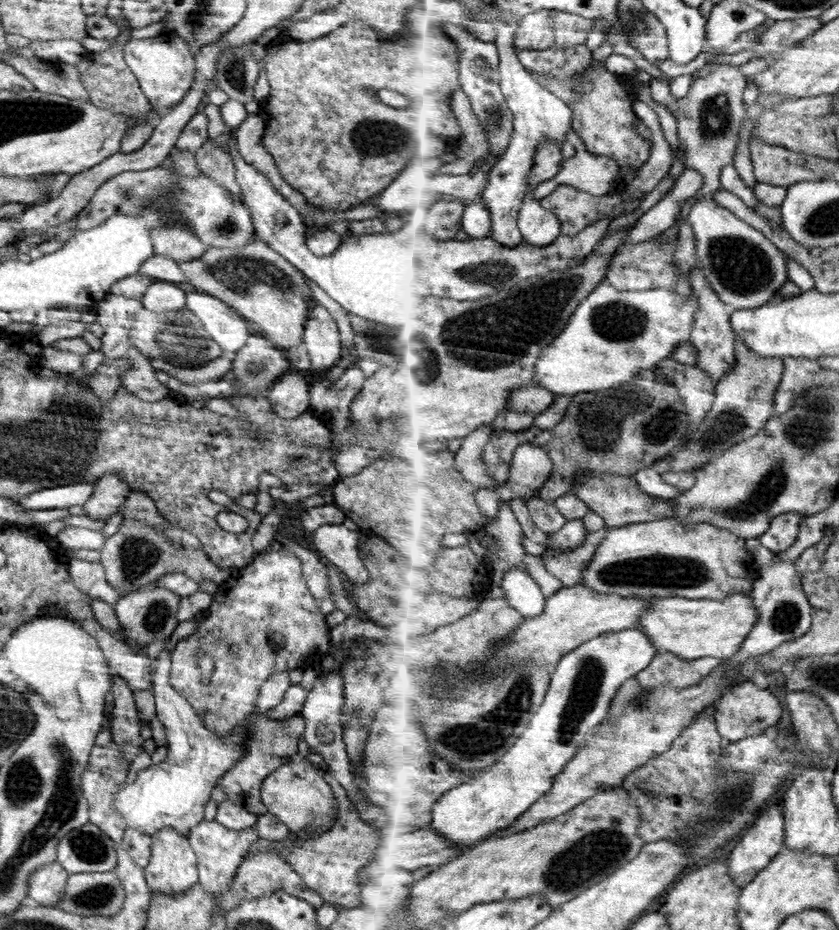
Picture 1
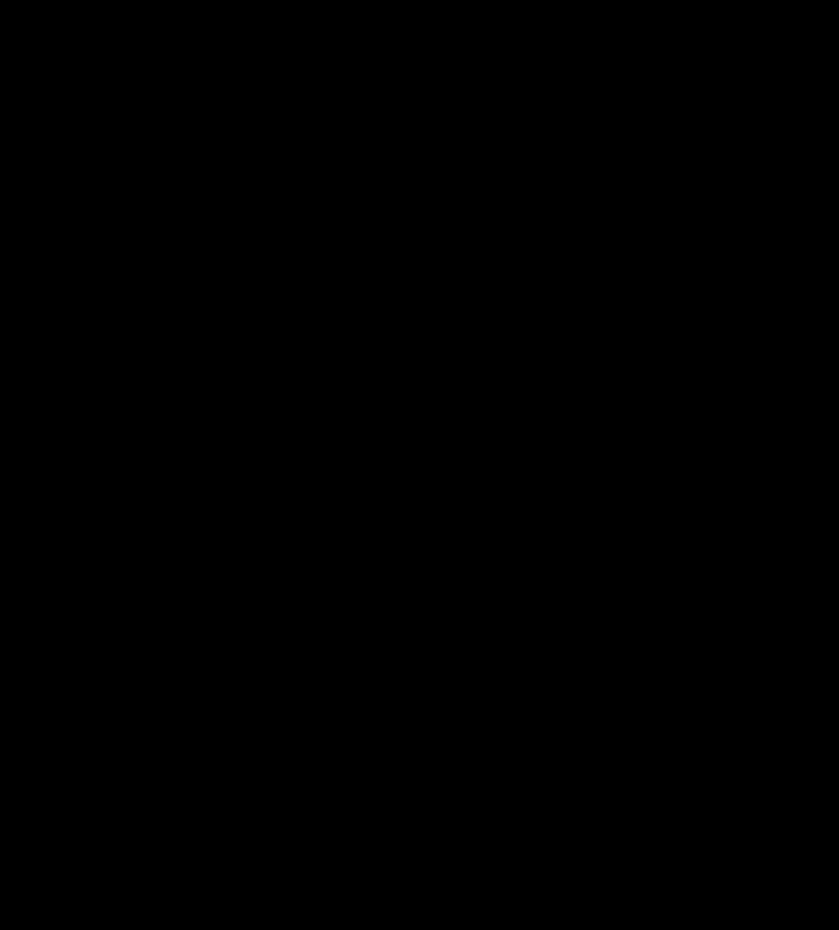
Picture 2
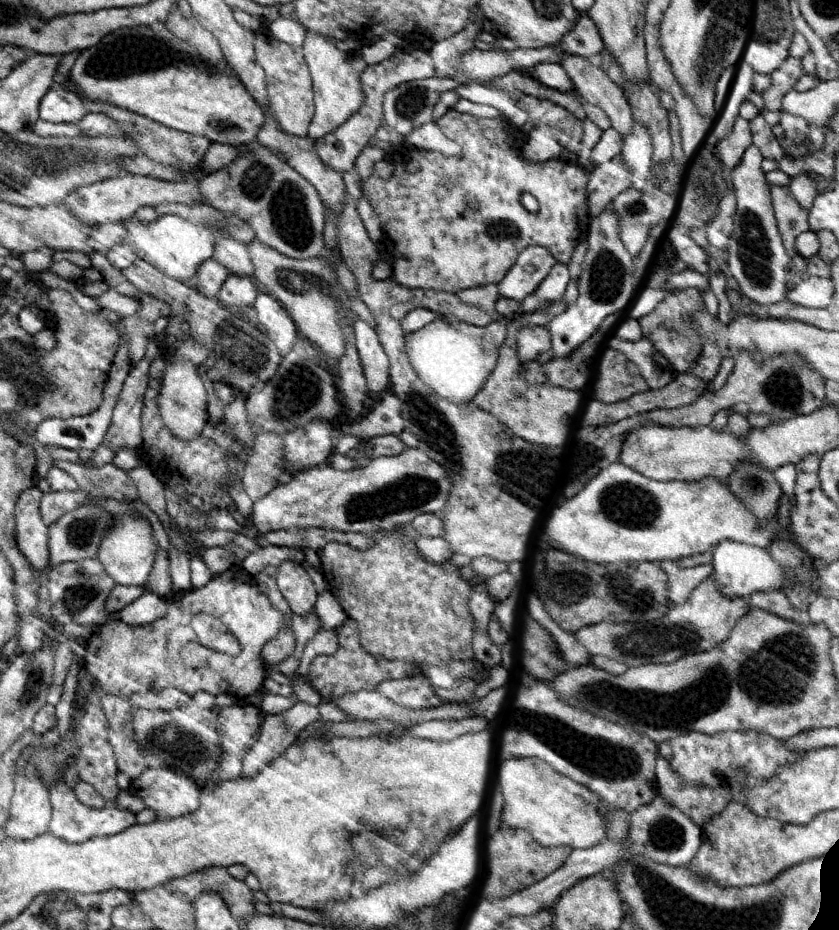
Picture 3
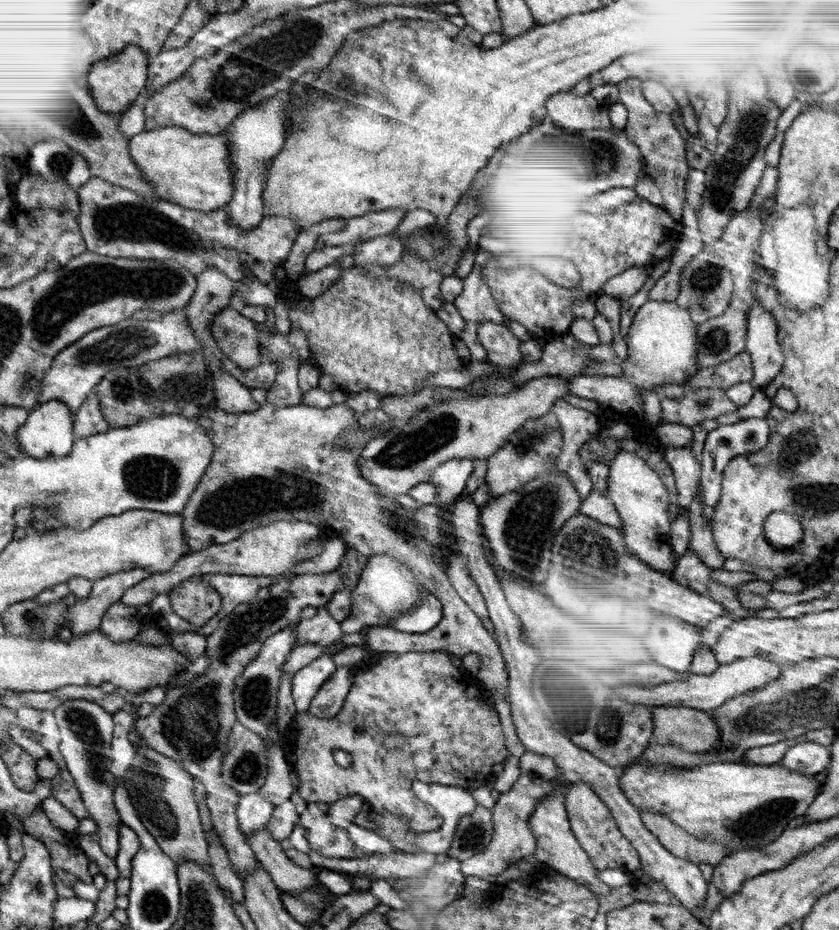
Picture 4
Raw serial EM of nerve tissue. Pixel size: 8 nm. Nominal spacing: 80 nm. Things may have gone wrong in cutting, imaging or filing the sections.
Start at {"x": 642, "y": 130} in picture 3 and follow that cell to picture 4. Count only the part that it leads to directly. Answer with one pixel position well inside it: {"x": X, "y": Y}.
{"x": 253, "y": 811}

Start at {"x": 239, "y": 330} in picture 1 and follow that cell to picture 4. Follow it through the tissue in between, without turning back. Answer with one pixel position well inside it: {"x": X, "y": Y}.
{"x": 560, "y": 593}

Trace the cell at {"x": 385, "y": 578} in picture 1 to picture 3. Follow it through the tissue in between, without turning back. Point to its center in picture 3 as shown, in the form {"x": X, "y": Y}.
{"x": 352, "y": 669}

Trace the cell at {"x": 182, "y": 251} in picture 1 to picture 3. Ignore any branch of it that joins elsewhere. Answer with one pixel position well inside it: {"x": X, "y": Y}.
{"x": 284, "y": 208}

